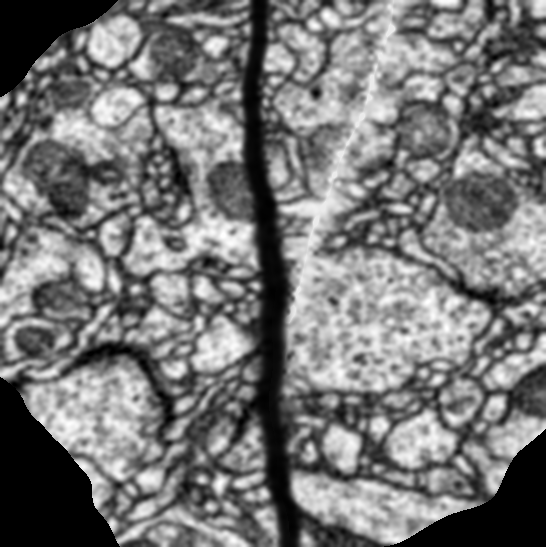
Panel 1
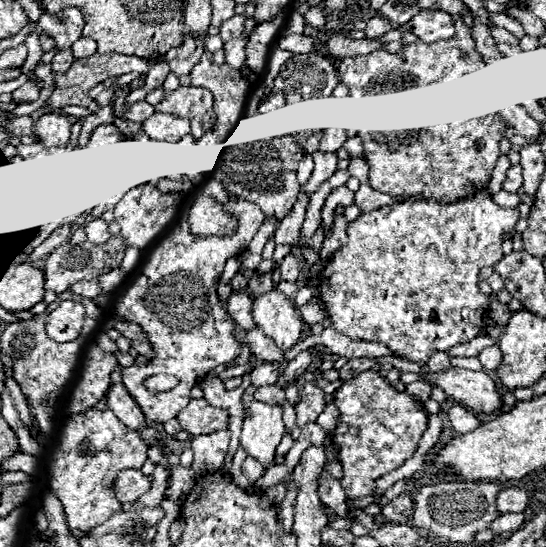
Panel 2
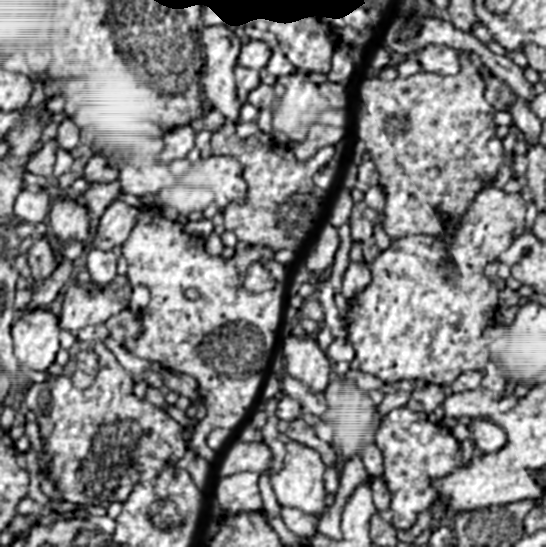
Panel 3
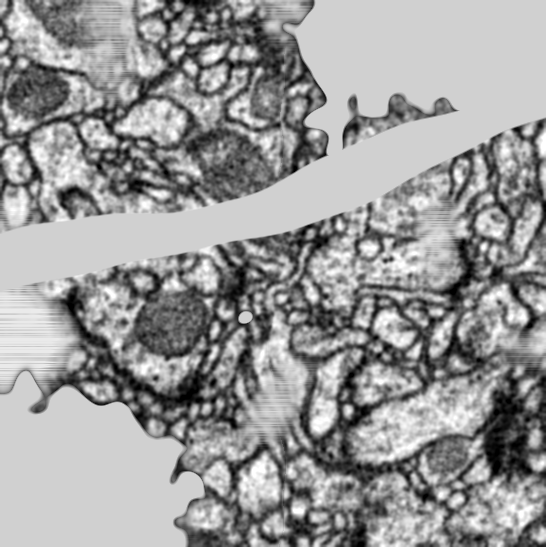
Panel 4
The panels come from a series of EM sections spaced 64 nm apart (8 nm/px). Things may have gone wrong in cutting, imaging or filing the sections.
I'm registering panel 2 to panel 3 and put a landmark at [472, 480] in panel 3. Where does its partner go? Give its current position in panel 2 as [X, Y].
[437, 453]

